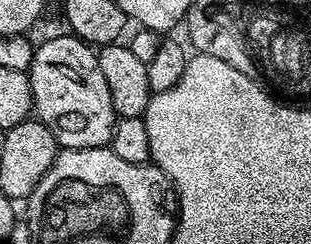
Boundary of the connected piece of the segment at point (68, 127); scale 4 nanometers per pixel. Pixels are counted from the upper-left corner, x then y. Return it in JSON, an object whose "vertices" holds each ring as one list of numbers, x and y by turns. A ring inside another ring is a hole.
{"vertices":[[70,34,55,36,35,48,29,75,34,115,53,134,60,149,110,145,117,117,109,98,109,86,101,74,99,58,92,45]]}

